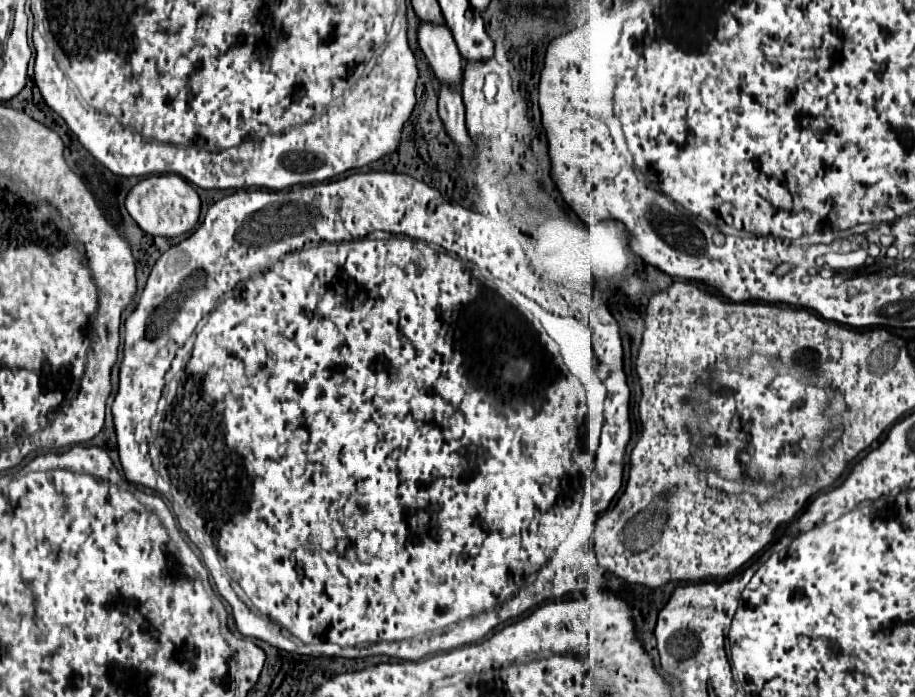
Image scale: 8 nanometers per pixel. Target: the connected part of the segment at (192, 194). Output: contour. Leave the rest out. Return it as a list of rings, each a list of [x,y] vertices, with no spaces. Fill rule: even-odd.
[[[163,174],[163,176],[147,176],[139,180],[127,194],[125,208],[143,232],[151,236],[175,238],[195,228],[201,214],[201,200],[195,188],[189,182],[185,182],[181,176]]]

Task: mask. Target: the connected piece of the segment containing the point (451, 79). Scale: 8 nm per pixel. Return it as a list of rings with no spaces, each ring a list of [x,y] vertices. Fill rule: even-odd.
[[[421,22],[417,34],[419,46],[427,56],[435,78],[443,86],[459,86],[459,82],[463,80],[463,58],[455,46],[451,30],[447,26]]]

